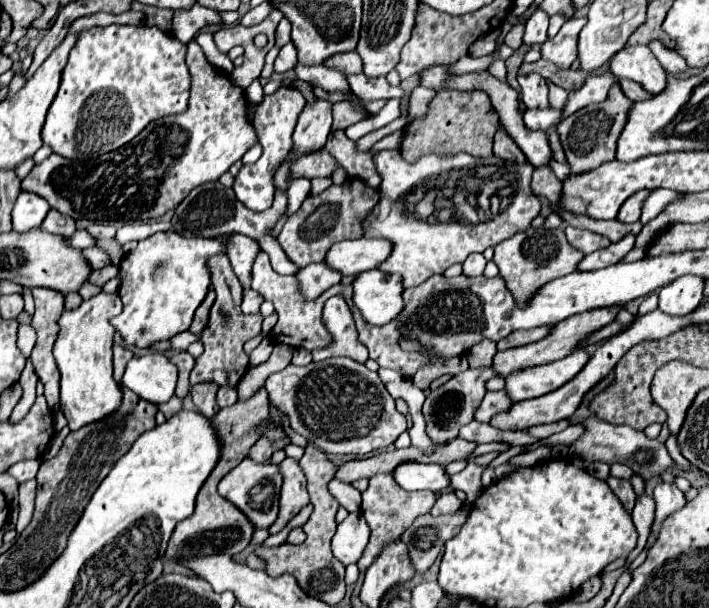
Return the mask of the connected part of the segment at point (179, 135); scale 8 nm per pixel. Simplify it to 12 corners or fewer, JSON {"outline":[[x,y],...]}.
{"outline":[[195,41],[183,113],[21,181],[73,219],[161,217],[257,143]]}

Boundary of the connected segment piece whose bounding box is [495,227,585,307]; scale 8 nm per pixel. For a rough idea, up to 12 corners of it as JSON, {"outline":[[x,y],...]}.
{"outline":[[529,227],[495,247],[519,307],[585,255],[563,229]]}

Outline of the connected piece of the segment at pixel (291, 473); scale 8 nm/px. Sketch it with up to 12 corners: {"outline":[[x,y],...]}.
{"outline":[[295,459],[279,465],[283,487],[279,517],[269,533],[279,533],[307,503],[305,475]]}

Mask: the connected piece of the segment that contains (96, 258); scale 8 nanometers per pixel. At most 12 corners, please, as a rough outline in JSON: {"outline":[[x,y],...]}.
{"outline":[[97,247],[83,251],[91,269],[101,269],[109,265],[109,257],[105,251]]}

